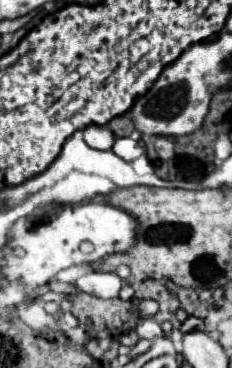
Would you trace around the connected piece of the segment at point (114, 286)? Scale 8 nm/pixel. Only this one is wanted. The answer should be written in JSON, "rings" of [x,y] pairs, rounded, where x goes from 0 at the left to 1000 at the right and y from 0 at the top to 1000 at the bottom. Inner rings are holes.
{"rings":[[[392,736],[392,742],[358,747],[323,774],[332,774],[332,791],[366,791],[409,807],[478,813],[478,807],[513,807],[513,791],[530,780],[530,758],[504,742]]]}

